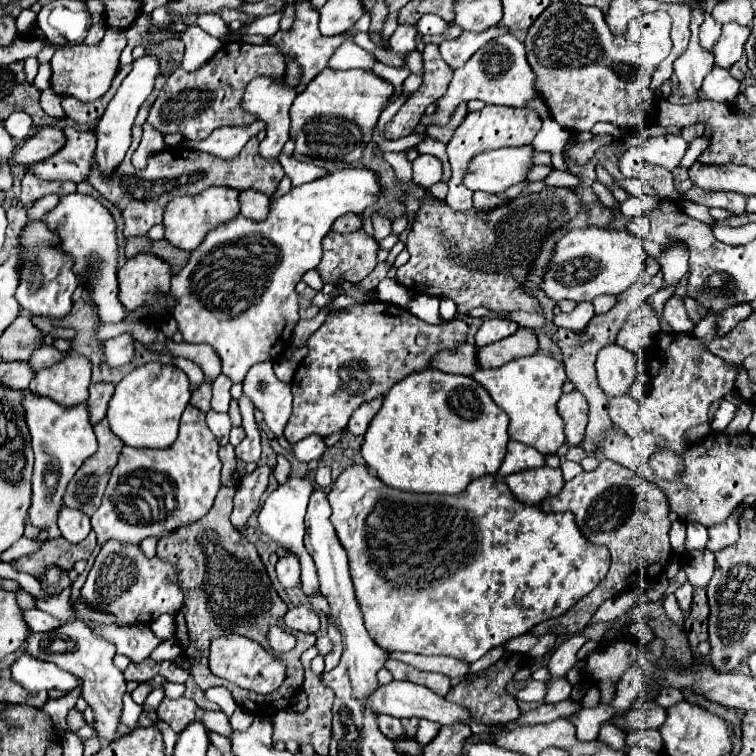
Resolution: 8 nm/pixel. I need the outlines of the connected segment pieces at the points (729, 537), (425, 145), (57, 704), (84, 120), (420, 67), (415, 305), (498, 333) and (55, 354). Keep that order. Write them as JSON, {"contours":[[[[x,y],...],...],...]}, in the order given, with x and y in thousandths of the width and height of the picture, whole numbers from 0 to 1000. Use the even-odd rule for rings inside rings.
{"contours":[[[[981,667],[958,688],[958,693],[937,698],[937,709],[939,709],[937,728],[950,730],[950,728],[960,725],[963,720],[971,720],[979,712],[979,685],[981,685],[984,675],[987,675],[987,669]]],[[[563,180],[550,196],[553,196],[556,204],[574,204],[574,206],[579,206],[587,214],[587,238],[595,235],[595,222],[593,222],[593,209],[590,209],[590,193],[585,188],[571,185],[569,180]]],[[[106,907],[106,910],[98,910],[90,921],[74,923],[74,926],[63,926],[63,931],[56,934],[56,939],[66,942],[69,955],[71,955],[71,960],[74,960],[74,966],[77,966],[79,971],[85,971],[85,968],[90,966],[90,960],[87,960],[87,944],[90,944],[90,939],[101,931],[101,926],[103,926],[106,918],[108,918],[108,907]]],[[[172,90],[159,93],[159,95],[153,98],[153,103],[148,106],[146,119],[143,119],[135,130],[130,130],[130,132],[124,132],[124,135],[116,135],[116,138],[114,138],[114,135],[106,135],[106,132],[101,132],[101,130],[95,130],[95,127],[82,127],[82,143],[85,143],[87,153],[90,153],[93,159],[103,161],[103,164],[124,164],[124,161],[138,151],[138,143],[143,140],[143,135],[148,132],[148,127],[151,127],[153,119],[159,116],[159,111],[161,111],[164,101],[169,98],[169,93],[172,93]]],[[[545,66],[545,69],[534,71],[534,85],[532,85],[532,90],[540,90],[542,98],[558,101],[558,98],[561,98],[561,77],[558,77],[558,69]]],[[[554,389],[540,401],[538,407],[567,429],[583,429],[586,423],[579,419],[582,397],[579,393]]],[[[648,421],[648,423],[640,423],[640,429],[630,439],[630,455],[632,458],[651,455],[656,450],[664,450],[664,447],[680,442],[683,437],[685,437],[685,426],[672,423],[672,421]]],[[[56,455],[53,460],[45,463],[45,468],[40,471],[37,481],[40,481],[40,487],[53,489],[53,487],[63,487],[63,484],[74,481],[79,474],[82,474],[82,468],[79,468],[71,458],[66,458],[66,455]]]]}

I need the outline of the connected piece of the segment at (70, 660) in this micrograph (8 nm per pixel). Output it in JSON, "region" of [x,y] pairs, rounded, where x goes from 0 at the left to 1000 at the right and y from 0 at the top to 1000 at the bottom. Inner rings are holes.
{"region":[[[111,823],[82,825],[79,831],[71,831],[69,836],[42,836],[34,844],[32,854],[34,854],[34,862],[48,868],[50,873],[71,876],[77,884],[85,884],[111,899],[111,923],[127,942],[127,952],[122,960],[143,981],[151,979],[151,971],[159,958],[161,921],[167,918],[164,892],[148,878],[148,870],[153,865],[153,854],[138,844],[124,841],[122,833]]]}

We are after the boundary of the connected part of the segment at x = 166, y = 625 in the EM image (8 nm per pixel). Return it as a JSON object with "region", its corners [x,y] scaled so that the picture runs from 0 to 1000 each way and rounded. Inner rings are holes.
{"region":[[[214,812],[198,825],[198,831],[214,848],[221,848],[230,843],[231,819],[224,812]]]}

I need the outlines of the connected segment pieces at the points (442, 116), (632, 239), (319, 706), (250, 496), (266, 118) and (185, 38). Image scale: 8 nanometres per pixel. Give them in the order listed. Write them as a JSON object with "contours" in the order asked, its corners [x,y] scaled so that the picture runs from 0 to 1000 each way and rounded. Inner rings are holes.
{"contours":[[[[661,48],[656,53],[648,53],[646,58],[640,58],[640,63],[635,63],[635,69],[630,69],[630,74],[624,74],[614,87],[608,87],[601,95],[601,103],[593,114],[593,122],[579,132],[582,148],[574,153],[561,153],[558,164],[569,167],[571,161],[577,164],[590,164],[593,153],[598,148],[598,143],[603,143],[603,138],[608,135],[619,135],[627,130],[635,130],[646,138],[667,138],[667,140],[680,140],[680,143],[693,143],[696,132],[701,132],[706,127],[706,114],[704,114],[704,90],[696,82],[696,69],[693,69],[693,58],[685,56],[680,48]]],[[[799,302],[754,304],[733,328],[733,341],[720,365],[717,384],[735,399],[746,394],[772,399],[794,389],[823,389],[852,360],[852,344],[852,325],[836,307],[810,307]]],[[[402,862],[397,868],[397,876],[402,881],[402,913],[407,918],[407,939],[405,942],[368,942],[365,952],[362,952],[362,971],[360,979],[368,981],[381,981],[381,979],[392,979],[394,984],[413,984],[415,992],[421,997],[434,997],[434,984],[437,984],[437,963],[439,963],[439,929],[442,929],[442,915],[437,910],[431,910],[423,897],[410,886],[410,873],[415,868],[407,868],[407,862]]],[[[344,616],[333,627],[325,627],[317,635],[317,643],[310,656],[310,677],[304,684],[310,698],[320,698],[323,690],[331,685],[331,680],[341,672],[344,656],[354,643],[354,630],[357,630],[357,616]]],[[[344,101],[344,103],[336,103],[325,119],[323,119],[323,127],[320,127],[320,143],[333,151],[339,159],[349,161],[352,164],[352,183],[344,188],[344,204],[349,209],[360,209],[360,212],[368,212],[376,190],[381,188],[381,172],[384,172],[384,153],[381,153],[381,146],[384,146],[384,138],[389,135],[394,119],[392,114],[384,114],[378,108],[378,101],[362,106],[362,103],[354,103],[354,101]]],[[[249,32],[246,40],[235,42],[235,50],[246,61],[241,90],[249,95],[272,85],[294,61],[286,50],[275,48],[265,34],[257,34],[257,32]]]]}

